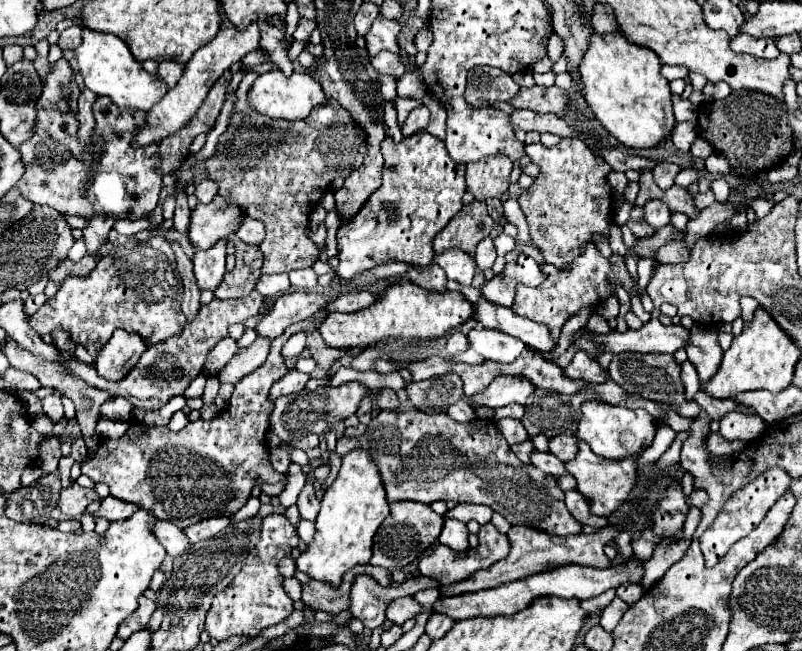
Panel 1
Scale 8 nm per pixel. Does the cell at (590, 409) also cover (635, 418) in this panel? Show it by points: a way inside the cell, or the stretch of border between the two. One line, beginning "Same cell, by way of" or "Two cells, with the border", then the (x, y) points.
Same cell, by way of (613, 412)

